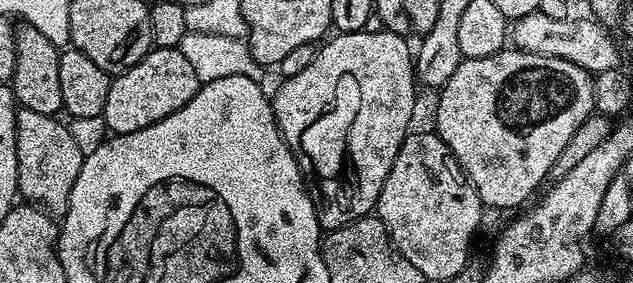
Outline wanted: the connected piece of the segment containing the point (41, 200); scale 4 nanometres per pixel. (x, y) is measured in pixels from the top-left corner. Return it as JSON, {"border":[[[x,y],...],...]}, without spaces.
{"border":[[[20,107],[16,112],[16,156],[18,157],[17,192],[24,195],[29,204],[48,212],[53,217],[62,217],[68,212],[70,193],[74,181],[82,173],[86,152],[78,149],[74,137],[70,137],[68,123],[55,115],[34,113],[34,109]]]}

